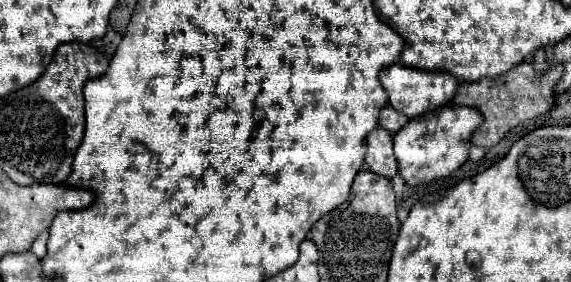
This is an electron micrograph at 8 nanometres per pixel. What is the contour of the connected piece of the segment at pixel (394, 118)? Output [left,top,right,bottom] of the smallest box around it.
[379,105,409,133]

